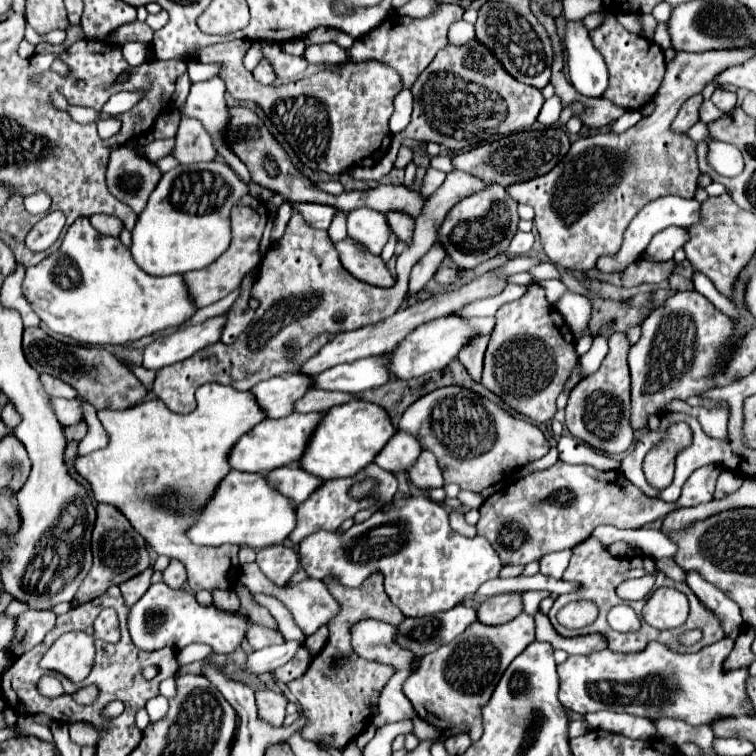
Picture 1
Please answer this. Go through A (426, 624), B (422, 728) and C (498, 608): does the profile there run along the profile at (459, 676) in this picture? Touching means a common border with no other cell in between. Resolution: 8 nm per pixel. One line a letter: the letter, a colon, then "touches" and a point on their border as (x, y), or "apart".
A: touches (450, 642)
B: touches (428, 723)
C: touches (501, 623)

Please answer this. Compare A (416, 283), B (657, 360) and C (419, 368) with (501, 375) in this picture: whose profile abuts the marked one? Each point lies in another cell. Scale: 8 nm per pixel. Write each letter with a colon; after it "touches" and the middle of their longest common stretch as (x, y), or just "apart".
A: apart
B: apart
C: touches (494, 325)

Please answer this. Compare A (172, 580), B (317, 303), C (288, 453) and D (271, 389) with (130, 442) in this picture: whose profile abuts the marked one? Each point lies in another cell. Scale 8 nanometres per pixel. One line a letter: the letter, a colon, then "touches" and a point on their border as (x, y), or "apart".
A: touches (183, 566)
B: touches (195, 396)
C: touches (239, 439)
D: touches (258, 403)

